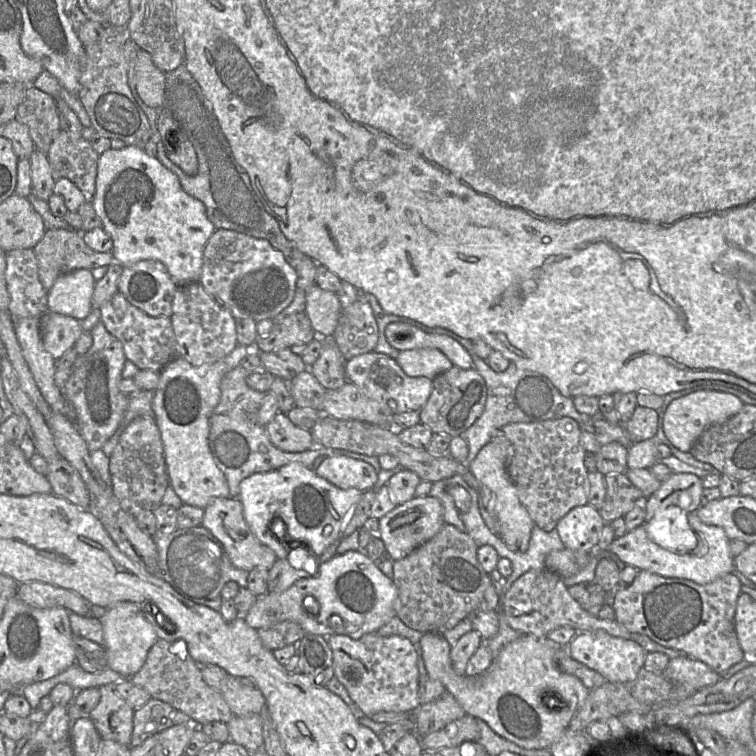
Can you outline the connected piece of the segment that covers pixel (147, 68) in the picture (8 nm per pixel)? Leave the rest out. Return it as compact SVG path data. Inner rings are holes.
M139 49L135 68L136 90L149 107L160 109L165 94L165 73L153 62L149 53Z

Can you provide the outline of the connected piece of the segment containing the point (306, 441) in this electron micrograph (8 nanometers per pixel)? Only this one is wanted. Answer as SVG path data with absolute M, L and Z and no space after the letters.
M278 412L265 426L271 443L285 452L303 452L314 446L311 430L294 425L287 415Z

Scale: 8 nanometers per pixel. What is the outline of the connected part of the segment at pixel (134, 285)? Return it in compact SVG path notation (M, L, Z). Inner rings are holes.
M141 260L123 268L118 292L152 317L171 317L177 284L166 266L157 260Z

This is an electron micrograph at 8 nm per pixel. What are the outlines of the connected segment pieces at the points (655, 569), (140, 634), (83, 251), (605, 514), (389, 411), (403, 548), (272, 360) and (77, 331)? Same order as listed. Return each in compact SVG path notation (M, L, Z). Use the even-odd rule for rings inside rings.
M693 516L689 517L689 523L696 536L706 541L704 547L702 547L700 541L697 549L689 553L679 554L671 552L661 548L656 543L641 547L631 547L630 544L627 546L627 533L623 537L616 537L608 546L607 551L615 553L625 564L633 566L638 570L647 570L663 577L683 578L701 585L708 584L725 574L733 573L735 566L734 557L730 552L731 540L723 528L719 526L710 527Z
M123 601L107 608L99 619L103 629L107 666L124 678L131 678L143 664L150 648L158 640L154 627L145 618L139 606L133 602Z
M46 230L43 238L34 247L34 251L38 262L40 281L48 292L60 275L79 269L91 271L101 266L108 267L115 261L112 252L96 252L88 247L83 239L83 230Z
M625 473L605 475L605 484L606 496L598 512L606 523L624 517L633 509L635 502L644 497Z
M371 351L352 357L345 363L345 372L347 380L375 402L386 418L398 413L420 411L432 392L433 380L408 376L395 359L383 353Z
M429 495L414 497L397 505L392 511L379 519L379 524L380 538L389 552L391 560L400 560L440 531L445 524L443 506L439 499Z
M290 348L272 352L260 351L259 355L263 370L286 382L291 382L308 369L302 358L292 353Z
M52 311L42 316L40 329L44 348L55 360L74 348L84 333L79 320Z

